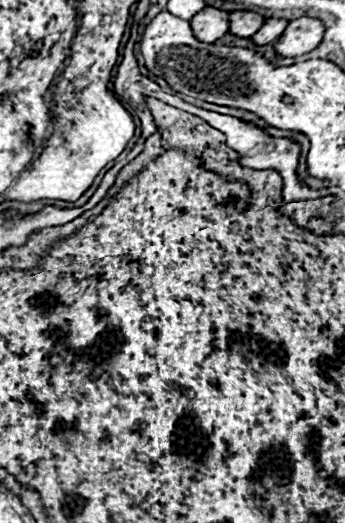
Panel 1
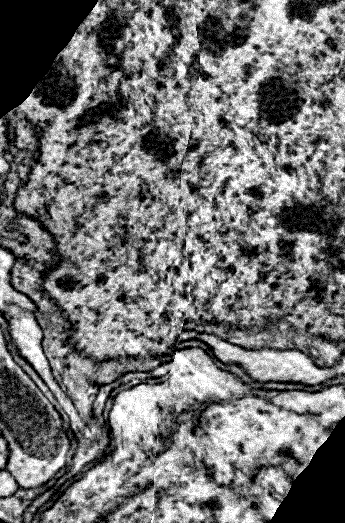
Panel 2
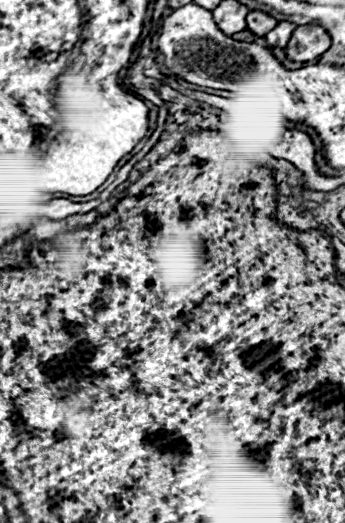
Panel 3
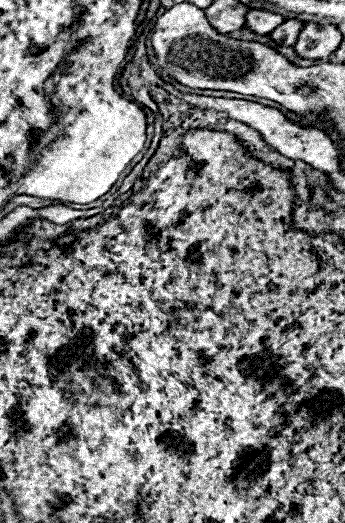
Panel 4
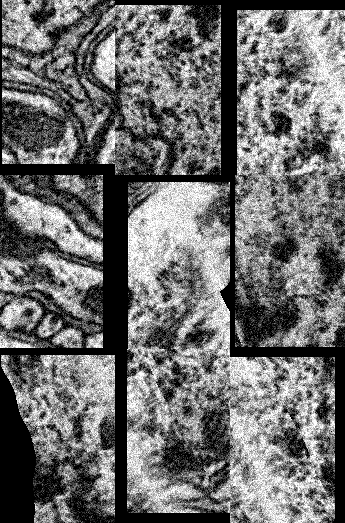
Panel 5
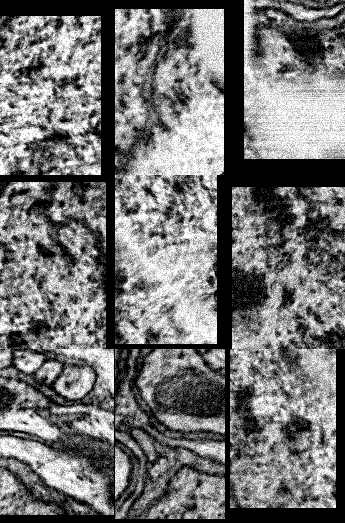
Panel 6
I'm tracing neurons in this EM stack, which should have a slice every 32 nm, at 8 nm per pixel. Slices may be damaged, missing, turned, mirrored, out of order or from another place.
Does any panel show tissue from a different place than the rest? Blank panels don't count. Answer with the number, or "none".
none

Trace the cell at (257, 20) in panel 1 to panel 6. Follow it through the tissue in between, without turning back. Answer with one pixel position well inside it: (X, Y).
(28, 362)

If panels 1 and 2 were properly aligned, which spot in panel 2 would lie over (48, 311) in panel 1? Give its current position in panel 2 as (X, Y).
(324, 281)

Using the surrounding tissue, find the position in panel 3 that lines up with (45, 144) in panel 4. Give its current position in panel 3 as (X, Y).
(45, 140)

